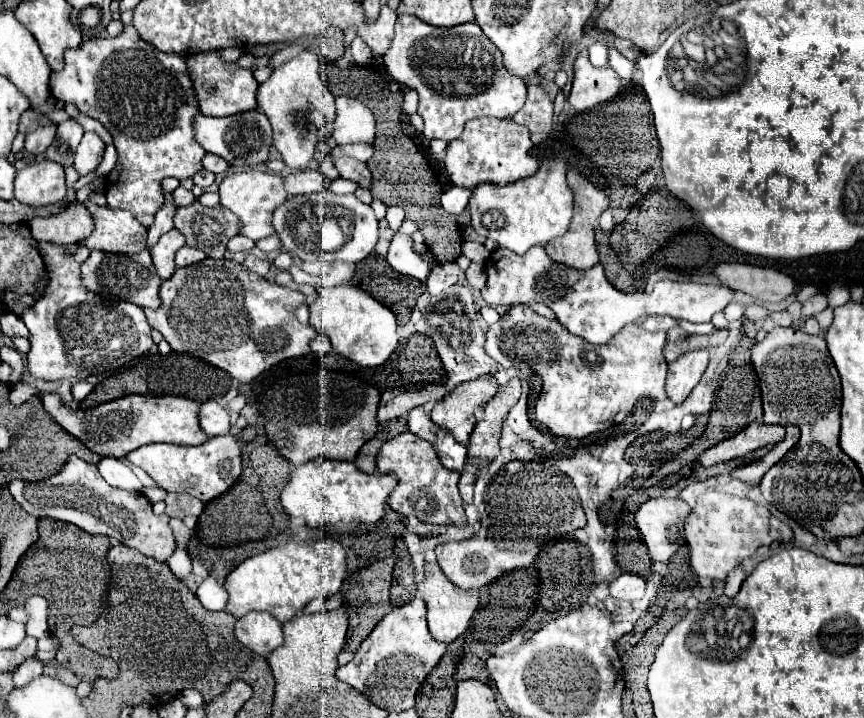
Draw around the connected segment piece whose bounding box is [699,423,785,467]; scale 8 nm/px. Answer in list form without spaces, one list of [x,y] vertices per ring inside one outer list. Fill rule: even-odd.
[[[751,423],[751,425],[747,425],[747,429],[739,431],[731,439],[725,439],[719,445],[709,447],[707,451],[703,451],[703,455],[699,457],[699,463],[703,467],[725,463],[725,461],[731,461],[735,457],[741,457],[741,455],[745,455],[749,451],[755,451],[759,447],[775,445],[783,437],[785,437],[785,427],[783,425]]]

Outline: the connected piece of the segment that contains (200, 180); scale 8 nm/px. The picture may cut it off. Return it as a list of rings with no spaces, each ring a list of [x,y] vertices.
[[[201,169],[199,173],[195,173],[193,175],[193,181],[195,181],[195,185],[199,185],[199,187],[209,187],[209,185],[213,185],[213,181],[215,181],[215,175],[211,173],[211,171],[207,171],[207,169]]]

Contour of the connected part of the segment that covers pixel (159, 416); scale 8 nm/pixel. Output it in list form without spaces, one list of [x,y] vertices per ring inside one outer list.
[[[57,395],[43,397],[45,411],[73,437],[83,441],[93,453],[101,457],[123,459],[129,451],[149,443],[175,443],[175,445],[201,445],[209,437],[199,425],[199,401],[175,395],[147,397],[127,395],[87,411],[69,411]]]

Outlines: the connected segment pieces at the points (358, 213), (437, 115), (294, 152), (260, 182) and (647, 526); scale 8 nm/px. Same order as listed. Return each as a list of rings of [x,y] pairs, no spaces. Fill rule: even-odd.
[[[335,195],[329,203],[339,205],[343,209],[353,211],[353,233],[351,239],[333,253],[319,253],[319,259],[325,261],[345,261],[345,263],[359,263],[363,261],[377,245],[379,227],[373,215],[373,209],[361,203],[355,195]]]
[[[399,15],[395,39],[385,55],[385,67],[395,81],[419,93],[419,115],[425,123],[423,135],[427,141],[455,141],[465,121],[477,117],[511,117],[527,99],[527,83],[505,69],[503,55],[473,21],[445,29],[427,25],[411,15]]]
[[[303,51],[291,61],[279,65],[265,83],[259,85],[257,103],[273,125],[273,145],[281,153],[285,165],[291,171],[309,169],[315,159],[315,149],[323,139],[323,129],[331,129],[335,123],[335,95],[321,81],[319,55],[315,51]]]
[[[261,169],[239,171],[239,173],[227,175],[223,179],[223,183],[219,185],[219,195],[221,195],[221,207],[233,211],[239,217],[239,221],[241,221],[239,233],[253,241],[259,241],[259,239],[275,233],[275,229],[271,225],[273,211],[289,199],[287,191],[283,189],[283,177],[277,173],[271,173],[271,171],[261,171]]]
[[[663,497],[649,499],[635,511],[637,529],[655,563],[669,561],[669,557],[683,545],[683,519],[689,511],[691,509],[683,499]]]

